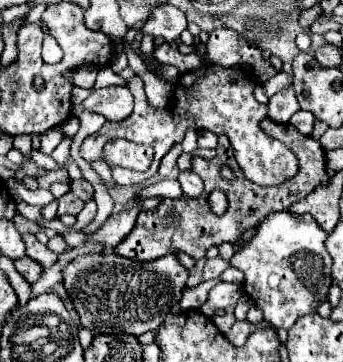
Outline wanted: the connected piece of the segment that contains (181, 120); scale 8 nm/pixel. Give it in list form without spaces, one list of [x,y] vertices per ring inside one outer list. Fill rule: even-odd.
[[[203,63],[197,71],[185,73],[181,75],[178,84],[175,86],[175,97],[171,107],[167,109],[153,109],[149,107],[147,99],[145,99],[145,91],[143,91],[143,81],[139,77],[129,79],[131,93],[135,95],[135,109],[133,113],[121,121],[121,123],[105,123],[99,133],[93,133],[89,137],[85,137],[83,145],[81,145],[81,155],[85,157],[85,161],[95,161],[101,159],[101,149],[105,145],[107,139],[129,139],[133,143],[145,143],[149,147],[155,149],[155,159],[151,163],[151,169],[147,169],[145,173],[135,173],[131,169],[123,169],[123,167],[113,167],[113,179],[119,185],[133,185],[133,183],[143,183],[145,179],[153,177],[159,169],[161,157],[175,145],[181,143],[185,129],[207,129],[213,131],[217,135],[227,135],[233,151],[235,151],[235,159],[241,165],[245,177],[249,177],[249,181],[257,183],[257,185],[279,185],[287,179],[291,179],[297,173],[297,157],[277,139],[267,137],[259,127],[259,123],[267,117],[267,105],[261,105],[255,101],[253,97],[253,81],[245,79],[243,71],[239,67],[219,67],[219,65],[209,65]]]

